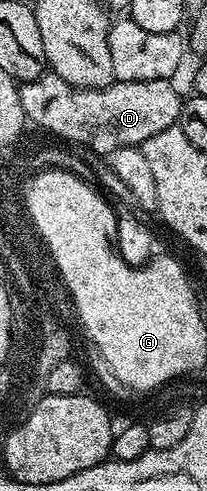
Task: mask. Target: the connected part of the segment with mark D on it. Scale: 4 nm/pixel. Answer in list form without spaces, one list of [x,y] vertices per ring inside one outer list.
[[[46,73],[39,79],[33,79],[30,83],[21,83],[19,90],[21,92],[21,104],[23,105],[23,113],[26,120],[30,124],[33,123],[37,127],[42,127],[45,131],[50,131],[53,135],[58,135],[58,140],[64,141],[66,144],[75,145],[78,143],[81,147],[86,147],[89,151],[94,151],[97,155],[105,155],[105,157],[112,156],[114,151],[120,149],[120,147],[136,147],[143,141],[147,141],[147,137],[155,137],[155,133],[163,133],[163,129],[168,127],[178,126],[181,118],[181,105],[183,102],[183,95],[173,88],[174,84],[167,79],[148,79],[147,81],[127,81],[126,83],[115,81],[110,87],[73,87],[67,81],[63,81],[63,77],[54,75],[52,73]]]

